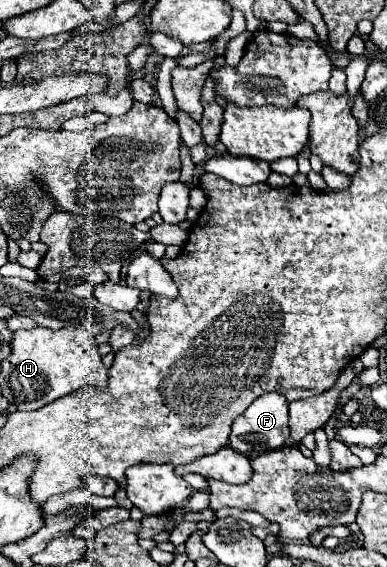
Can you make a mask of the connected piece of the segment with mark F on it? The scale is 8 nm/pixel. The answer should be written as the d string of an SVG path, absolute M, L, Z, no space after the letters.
M266 393L266 395L258 397L246 409L246 413L240 419L234 421L232 433L230 433L230 445L238 453L254 459L260 453L266 453L268 449L280 449L286 443L288 437L290 437L290 431L288 431L288 401L284 399L284 395Z

